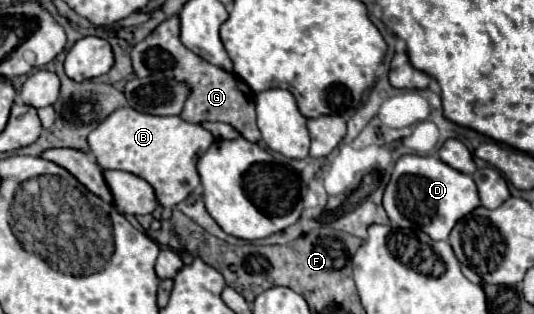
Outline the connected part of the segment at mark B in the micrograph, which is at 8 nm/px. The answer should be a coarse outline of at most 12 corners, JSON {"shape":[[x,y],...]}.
{"shape":[[114,110],[88,134],[102,170],[150,182],[164,210],[200,184],[212,140],[180,116]]}

